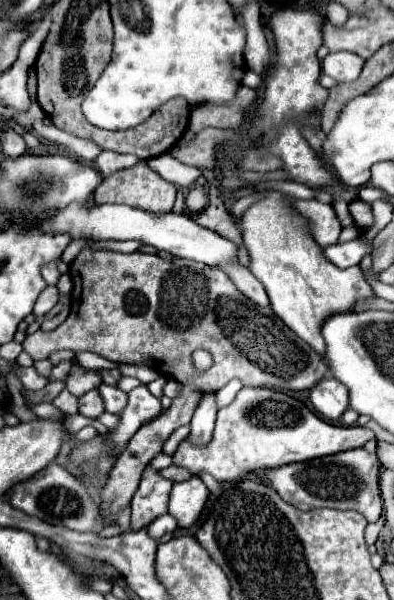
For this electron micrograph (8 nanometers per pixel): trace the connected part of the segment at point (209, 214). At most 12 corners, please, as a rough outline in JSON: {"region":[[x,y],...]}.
{"region":[[210,187],[210,205],[192,213],[202,227],[240,245],[240,263],[250,259],[234,217],[228,213],[220,189]]}

